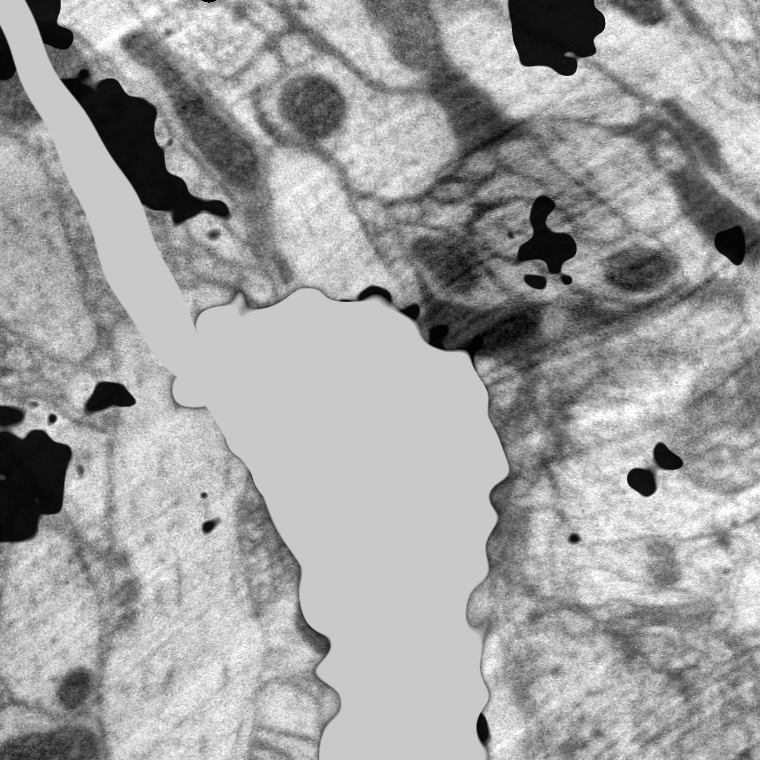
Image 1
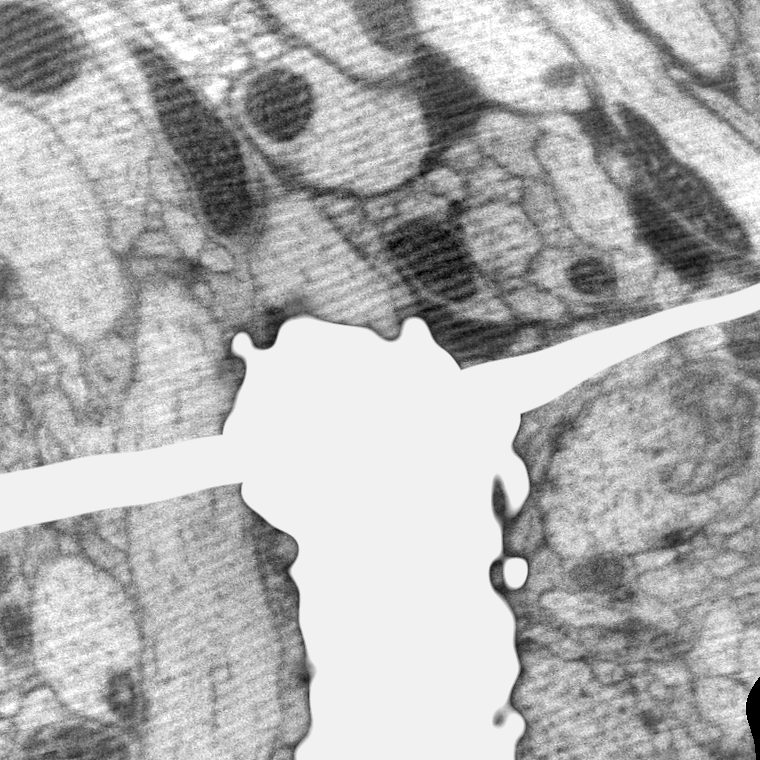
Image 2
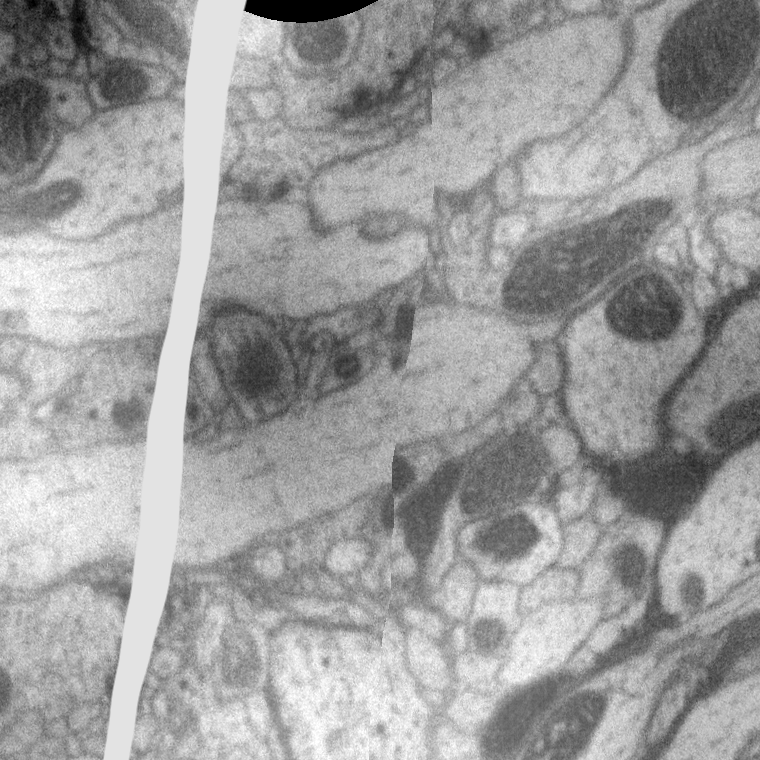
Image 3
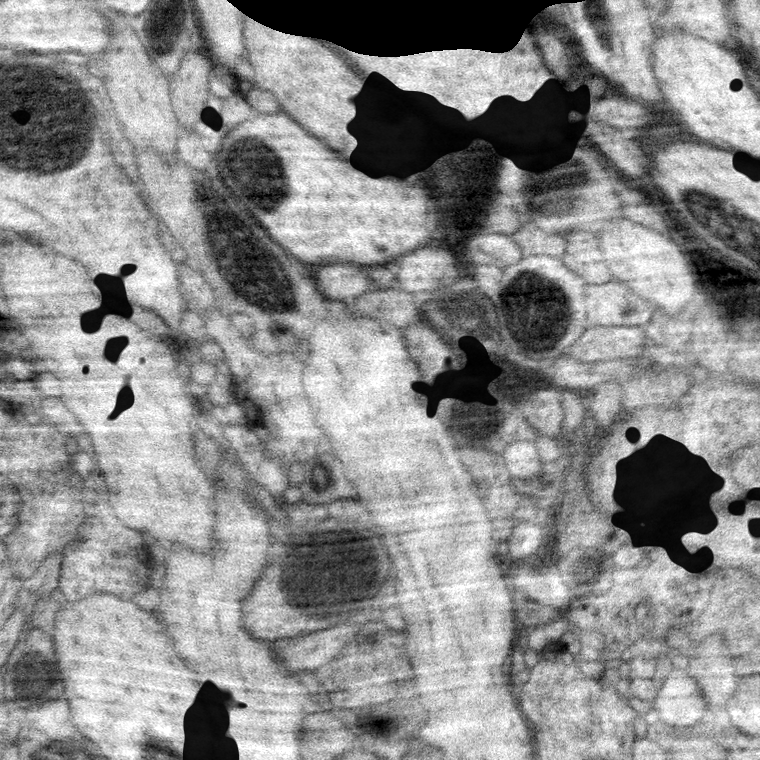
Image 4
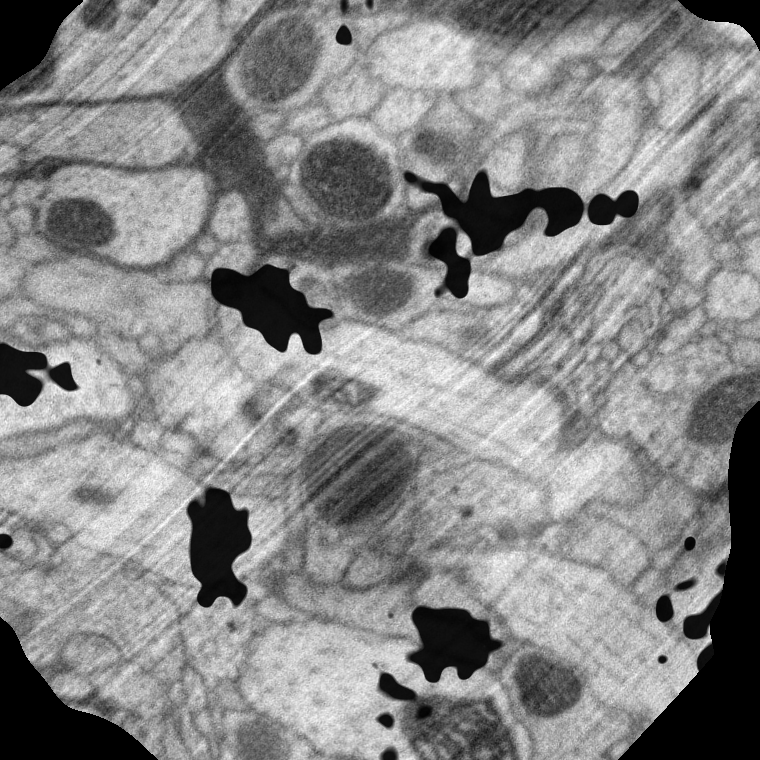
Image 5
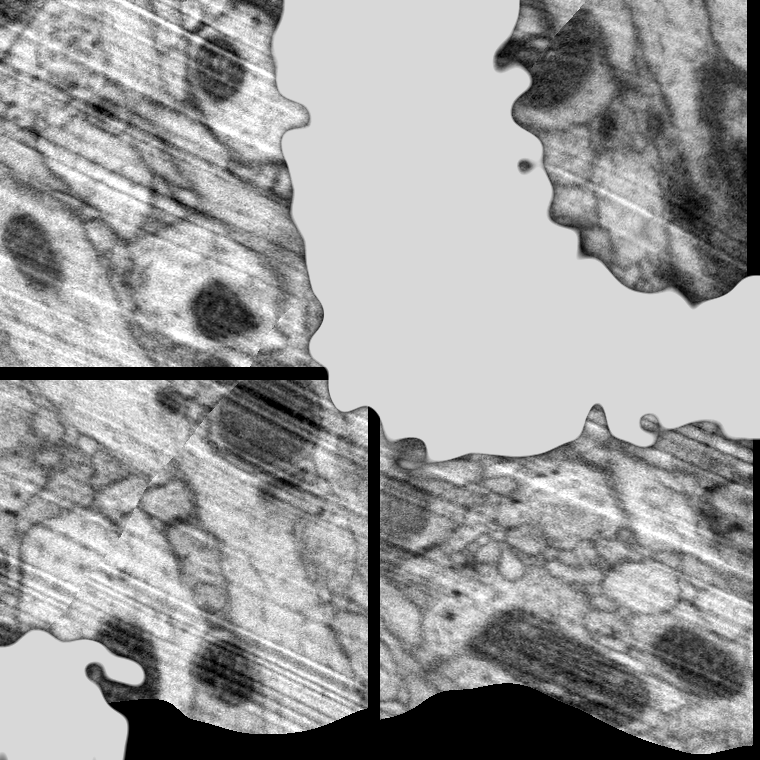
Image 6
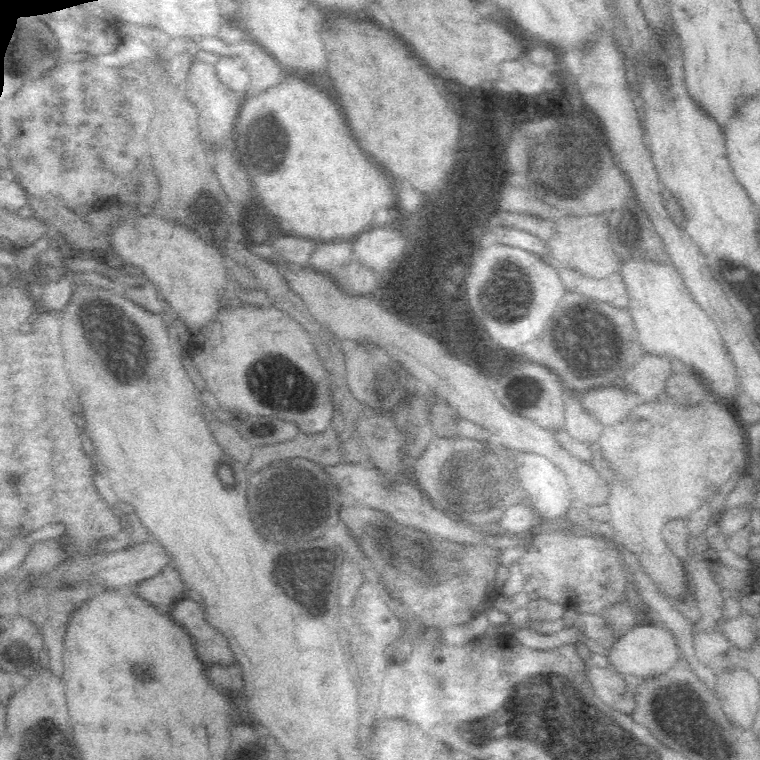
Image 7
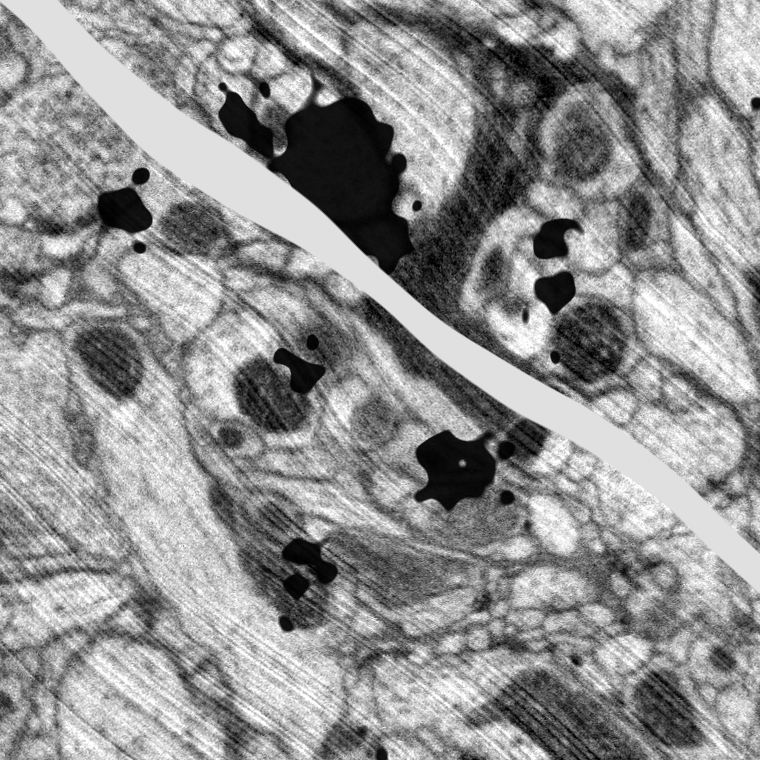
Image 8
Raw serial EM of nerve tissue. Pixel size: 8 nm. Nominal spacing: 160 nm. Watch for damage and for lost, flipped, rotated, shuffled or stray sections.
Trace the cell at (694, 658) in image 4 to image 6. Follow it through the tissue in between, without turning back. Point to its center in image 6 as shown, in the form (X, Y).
(730, 614)

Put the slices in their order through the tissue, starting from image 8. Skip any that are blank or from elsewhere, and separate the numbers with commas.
8, 7, 6, 5, 4, 3, 2, 1

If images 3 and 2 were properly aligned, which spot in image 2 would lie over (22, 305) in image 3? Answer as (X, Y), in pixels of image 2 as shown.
(234, 743)

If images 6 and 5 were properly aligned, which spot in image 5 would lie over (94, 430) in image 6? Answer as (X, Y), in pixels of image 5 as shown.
(241, 574)

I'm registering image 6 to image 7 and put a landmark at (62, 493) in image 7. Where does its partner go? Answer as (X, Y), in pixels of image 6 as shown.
(19, 424)

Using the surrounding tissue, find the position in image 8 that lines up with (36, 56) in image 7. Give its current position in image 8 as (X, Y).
(40, 71)

